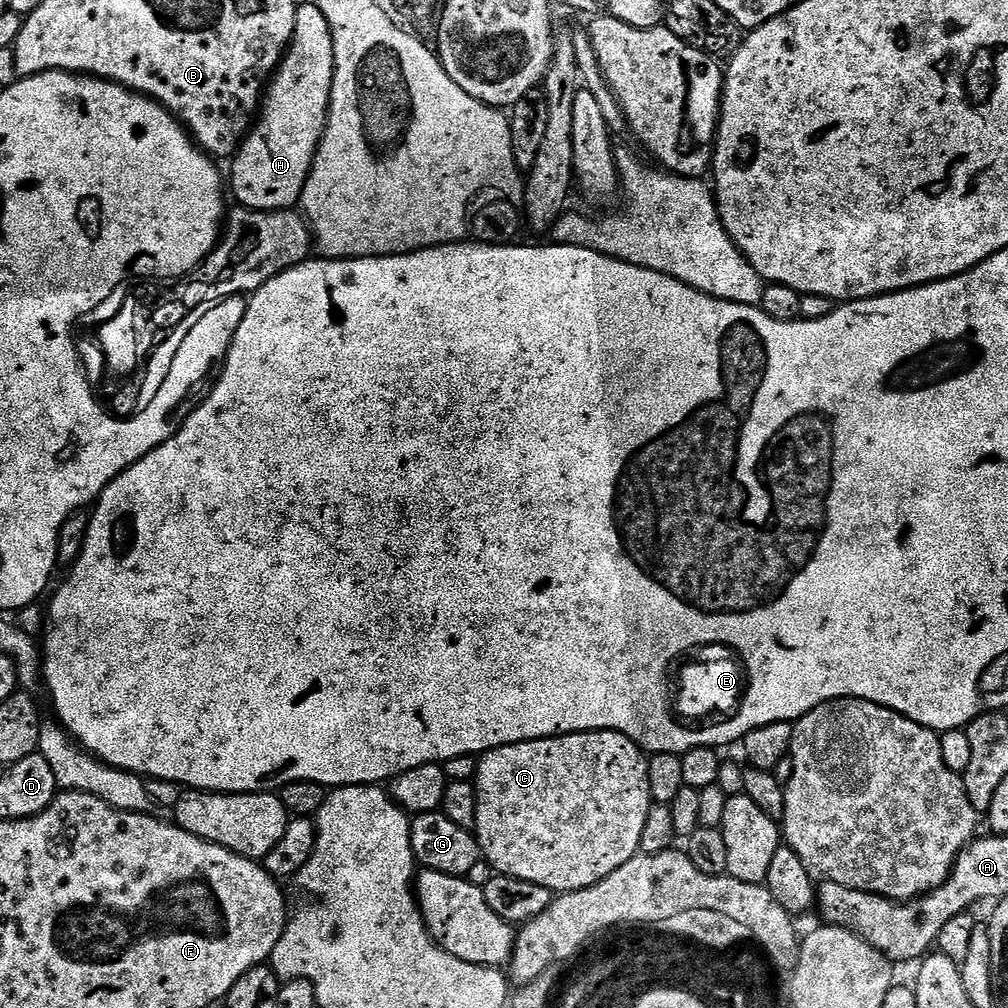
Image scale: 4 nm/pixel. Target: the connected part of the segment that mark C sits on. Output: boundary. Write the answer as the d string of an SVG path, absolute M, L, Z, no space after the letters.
M572 732L569 736L548 736L545 740L527 740L492 748L479 757L474 783L478 794L478 822L474 835L480 844L481 857L492 867L493 873L510 878L522 878L522 882L534 882L534 886L546 886L546 890L554 894L586 890L586 886L602 882L606 874L614 874L618 866L626 866L626 862L630 862L630 858L634 858L640 852L642 830L646 827L646 814L650 814L654 803L650 794L648 756L621 732Z

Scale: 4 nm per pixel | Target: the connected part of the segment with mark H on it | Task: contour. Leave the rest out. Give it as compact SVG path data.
M314 2L297 3L292 41L288 43L280 66L267 85L258 119L230 160L230 192L231 195L232 192L236 195L237 205L257 212L279 212L300 204L300 196L304 193L304 184L308 180L308 171L312 168L320 140L324 137L328 125L328 108L332 105L332 79L335 73L332 31L326 22L326 14L322 14L322 10L318 10Z

